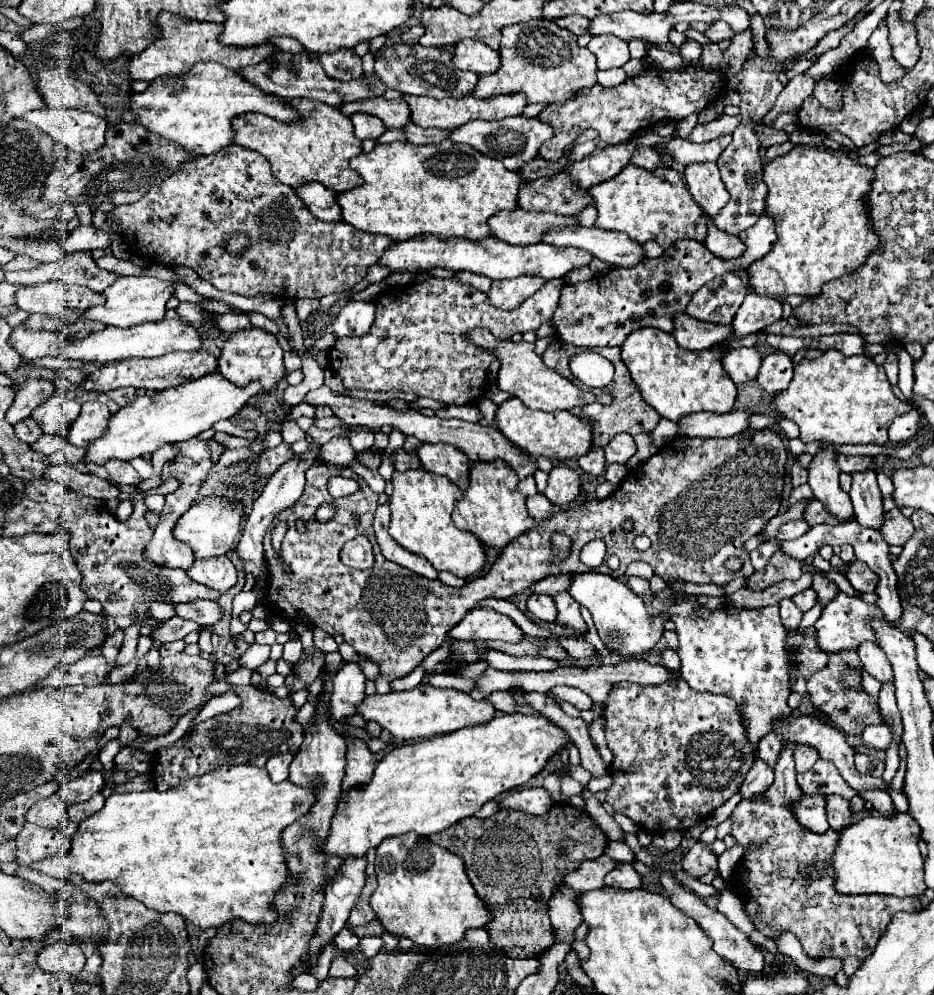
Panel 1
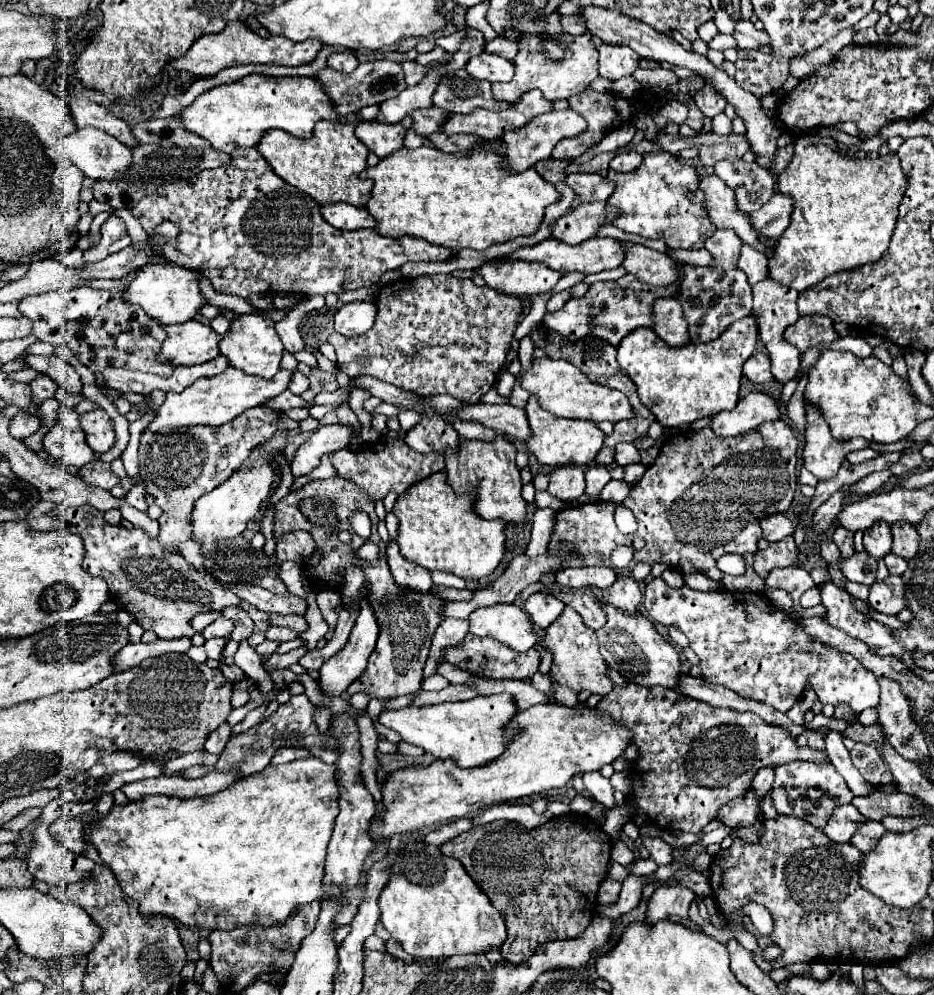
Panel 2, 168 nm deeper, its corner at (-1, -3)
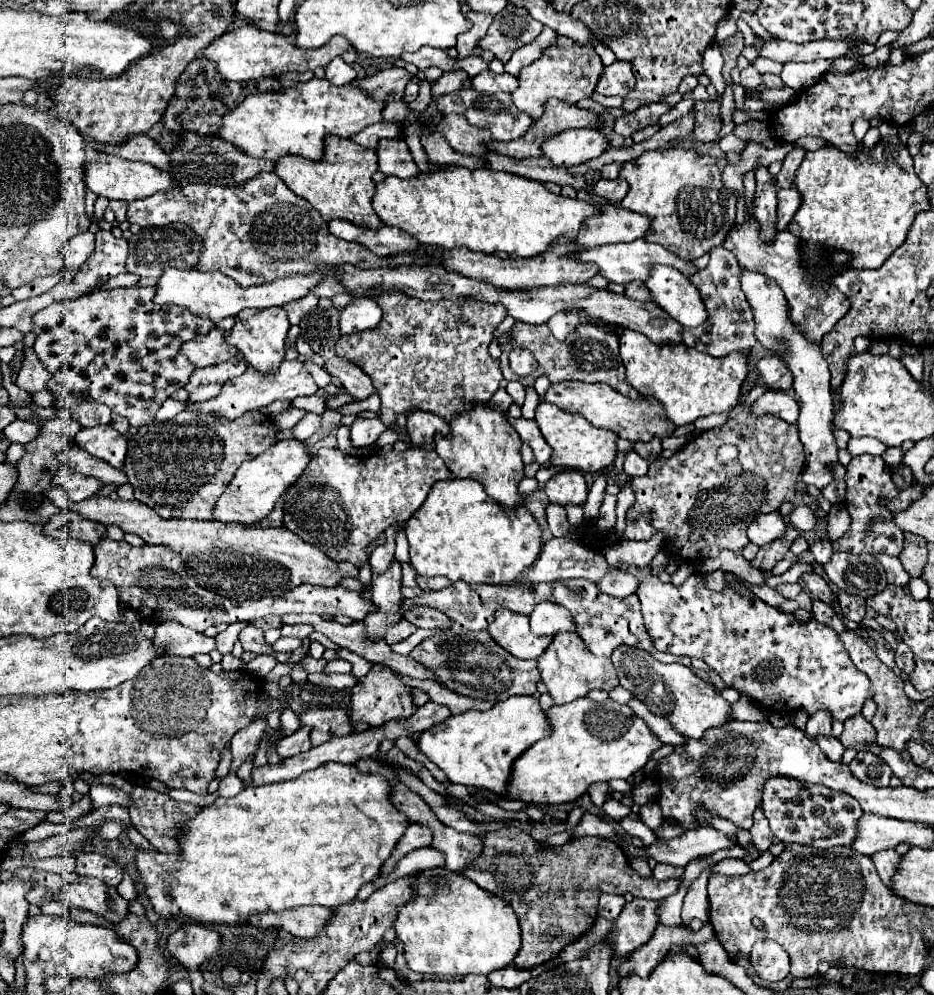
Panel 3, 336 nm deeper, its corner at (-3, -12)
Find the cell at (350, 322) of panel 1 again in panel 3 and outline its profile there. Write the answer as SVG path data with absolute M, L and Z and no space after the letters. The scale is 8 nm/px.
M355 299L351 301L339 319L341 333L351 335L355 331L365 331L365 329L375 329L375 325L381 319L381 309L375 303L375 299Z

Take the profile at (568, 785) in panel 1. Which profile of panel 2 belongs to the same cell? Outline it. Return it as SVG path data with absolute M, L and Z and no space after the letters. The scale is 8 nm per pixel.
M576 795L570 803L570 810L575 813L585 814L592 808L591 802L581 795Z

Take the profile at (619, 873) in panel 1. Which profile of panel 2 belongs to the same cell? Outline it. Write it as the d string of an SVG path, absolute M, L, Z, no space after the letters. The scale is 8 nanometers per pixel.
M603 880L601 888L597 892L597 902L599 904L613 904L619 898L619 890L621 890L621 882L615 880Z

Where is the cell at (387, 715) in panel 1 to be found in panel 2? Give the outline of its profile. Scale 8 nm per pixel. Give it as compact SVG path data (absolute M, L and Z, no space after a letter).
M507 694L477 696L465 702L443 702L427 706L405 706L397 710L383 710L379 722L395 730L401 740L421 746L435 758L453 758L463 768L473 768L495 760L505 750L503 728L517 714L515 702Z

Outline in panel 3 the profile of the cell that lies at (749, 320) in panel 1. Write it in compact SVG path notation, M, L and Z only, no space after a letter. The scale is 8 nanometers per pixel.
M623 329L621 333L621 359L627 369L627 383L631 383L641 395L661 401L665 407L663 415L677 427L711 413L733 409L739 401L741 383L747 375L745 351L715 359L683 343L655 345L649 337L643 337L643 333L635 333L631 329Z

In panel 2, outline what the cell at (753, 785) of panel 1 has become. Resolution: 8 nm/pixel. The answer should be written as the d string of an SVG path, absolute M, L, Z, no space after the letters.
M751 788L749 794L745 794L741 800L731 800L729 804L725 804L719 810L717 818L729 828L755 824L759 818L759 798L755 796L755 790Z

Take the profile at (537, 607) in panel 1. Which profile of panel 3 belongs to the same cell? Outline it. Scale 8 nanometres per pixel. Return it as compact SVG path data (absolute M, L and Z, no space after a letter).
M551 601L539 603L531 613L531 631L535 635L557 635L561 631L577 631L571 613Z

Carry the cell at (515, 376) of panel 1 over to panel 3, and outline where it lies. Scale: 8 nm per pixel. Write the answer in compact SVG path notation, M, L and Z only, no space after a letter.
M563 381L557 385L551 385L545 393L545 401L557 405L563 411L569 413L581 413L591 421L595 427L605 427L615 431L619 437L629 439L631 442L649 442L653 437L669 437L677 429L671 425L671 421L663 421L663 407L657 401L651 401L651 397L631 399L621 395L619 391L611 389L603 383L581 383L581 381Z

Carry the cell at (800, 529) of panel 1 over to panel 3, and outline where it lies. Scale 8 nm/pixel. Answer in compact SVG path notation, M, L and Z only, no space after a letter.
M779 511L767 513L767 515L759 515L747 527L747 537L749 537L751 543L755 543L755 545L761 547L761 545L767 545L767 543L779 539L783 535L785 527L787 527L787 523L785 523L785 519L781 517Z

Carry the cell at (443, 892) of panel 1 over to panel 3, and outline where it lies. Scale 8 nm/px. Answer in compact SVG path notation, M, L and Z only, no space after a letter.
M445 867L425 869L417 877L415 891L417 897L399 909L393 925L405 945L405 959L415 973L461 979L469 973L489 975L513 963L521 945L521 929L515 911L503 899Z

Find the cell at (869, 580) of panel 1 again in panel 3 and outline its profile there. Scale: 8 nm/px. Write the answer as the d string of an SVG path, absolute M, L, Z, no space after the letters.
M833 553L831 561L823 565L825 577L839 589L863 599L887 587L885 569L877 563L875 555L853 555L853 553Z

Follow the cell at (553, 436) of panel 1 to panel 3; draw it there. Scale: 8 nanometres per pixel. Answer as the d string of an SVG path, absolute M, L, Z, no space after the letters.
M539 403L537 407L537 415L535 421L545 437L545 441L553 447L553 457L551 457L551 465L567 465L579 471L599 471L609 467L615 457L617 457L617 433L611 433L609 429L597 429L593 427L585 417L581 417L579 413L567 413L551 403Z

